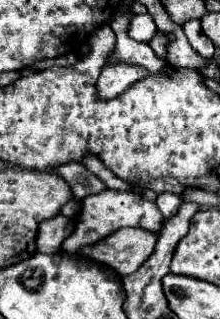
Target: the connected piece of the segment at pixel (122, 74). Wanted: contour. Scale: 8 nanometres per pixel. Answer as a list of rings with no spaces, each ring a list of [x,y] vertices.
[[[115,64],[101,70],[101,76],[97,80],[97,96],[99,100],[111,100],[119,96],[123,90],[127,90],[135,80],[145,78],[149,72],[145,68],[133,66],[133,64]]]

